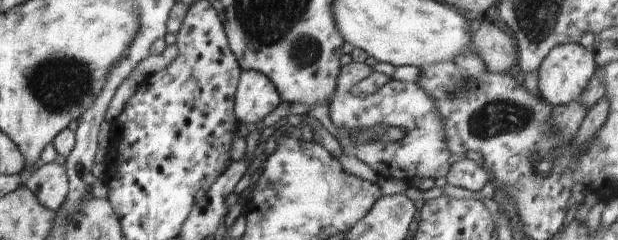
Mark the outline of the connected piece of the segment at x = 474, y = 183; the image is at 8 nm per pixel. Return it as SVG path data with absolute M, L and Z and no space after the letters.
M471 155L453 163L445 177L450 186L470 191L480 191L489 182L489 175L483 169L482 163Z

